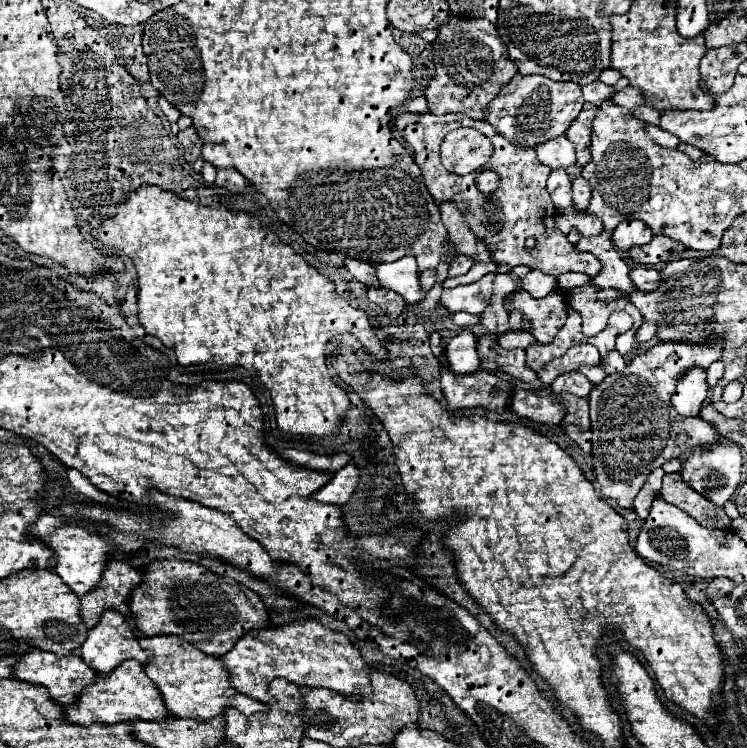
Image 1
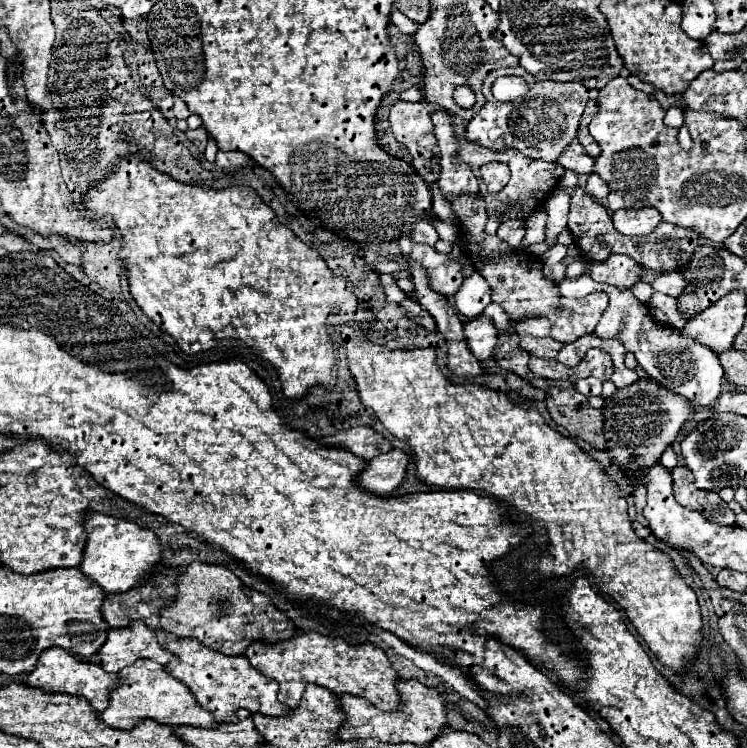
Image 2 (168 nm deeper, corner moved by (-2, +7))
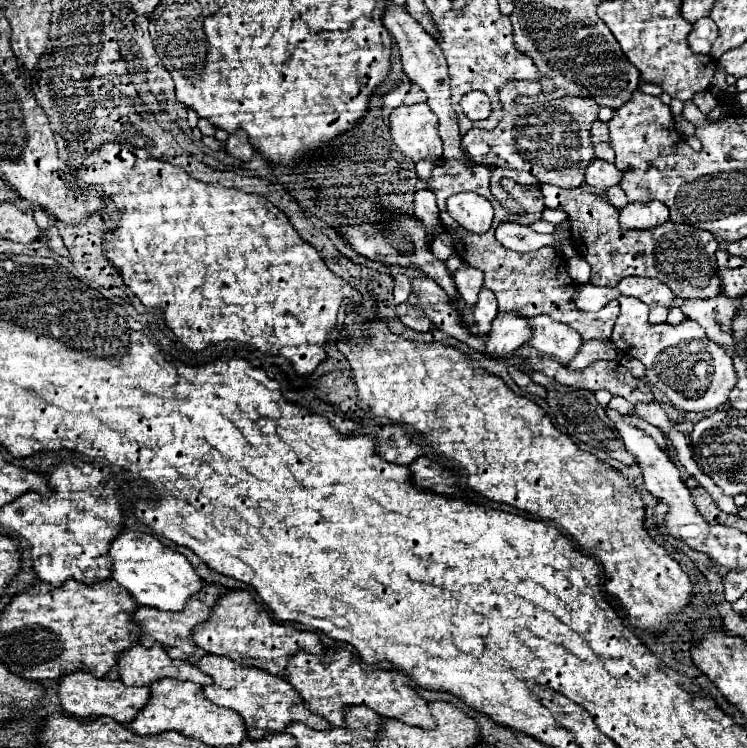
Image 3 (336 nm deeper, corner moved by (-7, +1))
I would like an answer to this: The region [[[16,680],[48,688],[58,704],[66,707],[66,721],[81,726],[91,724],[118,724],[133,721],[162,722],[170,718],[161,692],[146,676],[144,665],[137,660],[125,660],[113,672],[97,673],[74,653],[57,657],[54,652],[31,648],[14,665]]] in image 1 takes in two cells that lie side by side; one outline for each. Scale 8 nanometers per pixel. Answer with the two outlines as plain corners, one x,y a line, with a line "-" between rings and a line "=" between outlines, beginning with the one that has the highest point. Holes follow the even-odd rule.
31,648
17,661
17,664
14,665
12,677
25,683
41,685
44,686
44,688
48,688
53,700
67,707
68,704
73,704
77,701
77,697
79,697
80,692
83,692
86,686
97,681
97,674
97,672
94,672
92,668
83,661
82,657
79,658
79,656
74,653
70,653
68,656
57,657
54,652
=
132,659
125,660
113,672
98,673
97,681
86,686
77,701
68,704
65,712
66,721
81,726
130,723
138,720
162,722
170,718
161,692
155,687
153,680
146,676
144,665

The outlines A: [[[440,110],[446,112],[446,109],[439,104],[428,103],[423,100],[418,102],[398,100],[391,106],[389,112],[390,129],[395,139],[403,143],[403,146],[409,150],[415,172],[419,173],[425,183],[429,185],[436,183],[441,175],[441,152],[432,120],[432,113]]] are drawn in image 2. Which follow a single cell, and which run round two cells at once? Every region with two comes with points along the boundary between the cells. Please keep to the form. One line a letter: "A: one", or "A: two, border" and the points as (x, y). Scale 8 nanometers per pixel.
A: one

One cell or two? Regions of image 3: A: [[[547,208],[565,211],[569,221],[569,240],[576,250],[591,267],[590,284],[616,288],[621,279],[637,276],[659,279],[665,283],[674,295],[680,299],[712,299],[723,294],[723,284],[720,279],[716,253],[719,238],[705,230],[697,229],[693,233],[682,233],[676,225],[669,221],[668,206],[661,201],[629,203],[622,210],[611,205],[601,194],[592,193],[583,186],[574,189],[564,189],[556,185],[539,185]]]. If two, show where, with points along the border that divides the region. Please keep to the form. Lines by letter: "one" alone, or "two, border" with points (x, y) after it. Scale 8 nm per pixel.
A: two, border (620, 210), (618, 222), (630, 229), (646, 229), (668, 221)

